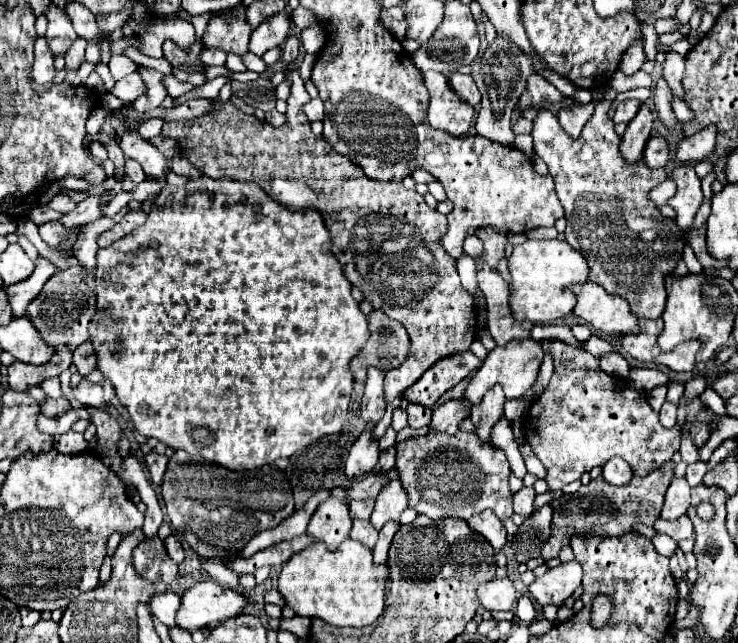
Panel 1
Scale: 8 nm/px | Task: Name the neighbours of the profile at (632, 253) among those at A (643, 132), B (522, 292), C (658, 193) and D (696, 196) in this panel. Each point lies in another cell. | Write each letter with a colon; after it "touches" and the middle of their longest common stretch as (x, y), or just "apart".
A: touches (622, 155)
B: touches (580, 254)
C: touches (652, 189)
D: touches (677, 226)

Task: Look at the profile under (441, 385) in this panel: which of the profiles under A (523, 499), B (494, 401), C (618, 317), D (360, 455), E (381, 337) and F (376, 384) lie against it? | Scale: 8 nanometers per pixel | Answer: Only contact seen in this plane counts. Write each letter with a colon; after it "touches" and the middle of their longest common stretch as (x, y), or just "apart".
A: apart
B: apart
C: apart
D: apart
E: apart
F: apart

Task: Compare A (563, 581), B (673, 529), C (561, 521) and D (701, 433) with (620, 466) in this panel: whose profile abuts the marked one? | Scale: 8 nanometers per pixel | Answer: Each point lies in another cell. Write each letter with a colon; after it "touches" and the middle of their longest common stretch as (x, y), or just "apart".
A: apart
B: apart
C: touches (623, 485)
D: apart

